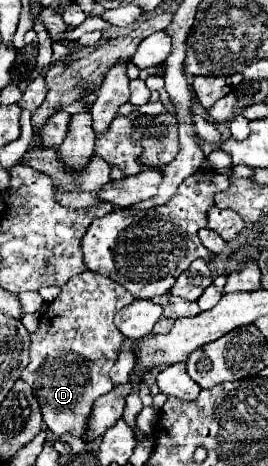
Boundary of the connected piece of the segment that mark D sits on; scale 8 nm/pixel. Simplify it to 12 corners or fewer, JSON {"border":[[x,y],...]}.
{"border":[[82,272],[30,334],[32,386],[56,438],[88,432],[124,338],[122,284]]}

